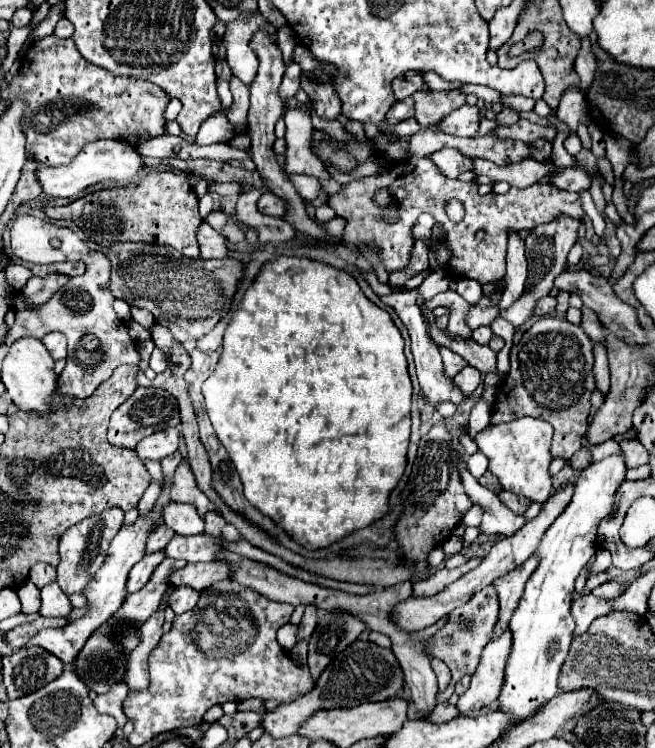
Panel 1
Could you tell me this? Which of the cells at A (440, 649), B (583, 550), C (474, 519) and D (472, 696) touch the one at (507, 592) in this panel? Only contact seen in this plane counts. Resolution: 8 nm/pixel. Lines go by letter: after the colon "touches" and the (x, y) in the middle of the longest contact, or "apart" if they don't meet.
A: touches (498, 610)
B: touches (523, 590)
C: apart
D: touches (500, 635)

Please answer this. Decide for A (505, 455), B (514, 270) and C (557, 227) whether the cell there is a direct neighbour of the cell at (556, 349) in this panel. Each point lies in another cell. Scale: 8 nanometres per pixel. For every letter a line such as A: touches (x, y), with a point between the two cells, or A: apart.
A: touches (528, 416)
B: apart
C: touches (528, 323)

